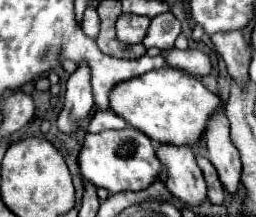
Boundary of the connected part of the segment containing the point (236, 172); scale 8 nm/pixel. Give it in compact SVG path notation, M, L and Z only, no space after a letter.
M224 105L218 107L218 111L210 117L204 133L206 145L208 145L208 159L216 167L226 191L230 195L236 195L240 187L240 153L234 147L230 139L230 123L224 113Z

